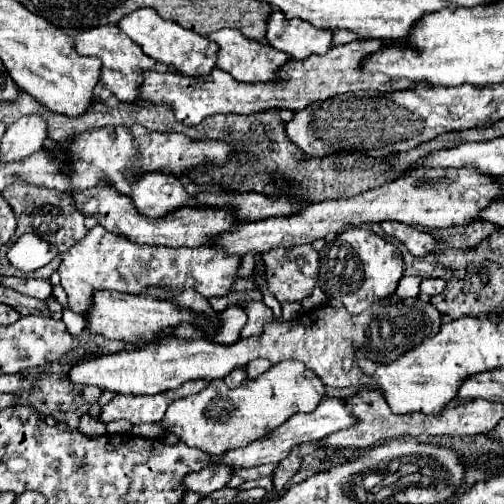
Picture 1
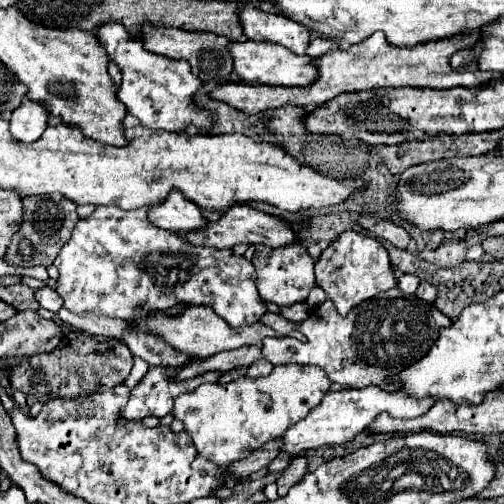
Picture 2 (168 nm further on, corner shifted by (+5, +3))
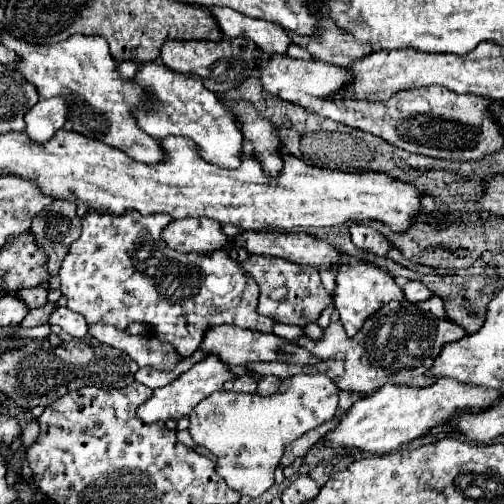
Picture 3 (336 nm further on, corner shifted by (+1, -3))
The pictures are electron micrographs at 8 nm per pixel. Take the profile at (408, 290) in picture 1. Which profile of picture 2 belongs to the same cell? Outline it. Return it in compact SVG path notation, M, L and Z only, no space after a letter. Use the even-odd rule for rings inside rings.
M402 274L398 278L398 288L402 292L406 292L406 294L414 294L416 288L418 288L418 284L420 284L420 278L418 276L412 276L412 274Z

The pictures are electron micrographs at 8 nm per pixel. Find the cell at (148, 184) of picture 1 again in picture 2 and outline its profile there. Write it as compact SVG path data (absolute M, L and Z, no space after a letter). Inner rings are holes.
M170 192L166 204L158 204L158 208L150 208L150 222L156 228L178 234L178 232L202 230L206 228L208 220L202 216L196 204L190 204L190 200L182 200L178 192Z

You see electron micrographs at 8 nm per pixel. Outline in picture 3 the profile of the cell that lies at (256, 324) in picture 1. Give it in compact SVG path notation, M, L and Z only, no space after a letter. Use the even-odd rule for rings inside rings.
M90 210L82 218L82 234L70 246L58 274L62 282L60 290L68 298L68 308L80 312L88 326L102 322L116 328L126 328L132 322L148 322L154 326L154 336L172 344L184 358L196 352L196 340L204 336L206 326L232 324L248 330L272 332L276 322L256 312L260 290L258 284L242 270L242 266L232 260L226 250L216 250L212 254L184 254L168 248L160 232L170 220L172 218L168 214L142 216L130 210L124 216L110 216Z

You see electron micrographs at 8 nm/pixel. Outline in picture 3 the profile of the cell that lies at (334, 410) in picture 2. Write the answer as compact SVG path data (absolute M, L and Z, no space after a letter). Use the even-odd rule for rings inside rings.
M442 378L428 388L386 384L382 386L382 390L376 390L374 394L356 400L348 408L348 412L338 418L338 426L330 430L330 434L324 434L322 442L370 454L388 454L398 446L408 444L410 440L422 434L428 434L436 426L442 428L444 422L456 414L456 410L468 410L468 408L482 410L496 404L498 398L500 398L498 390L468 386L448 378Z

